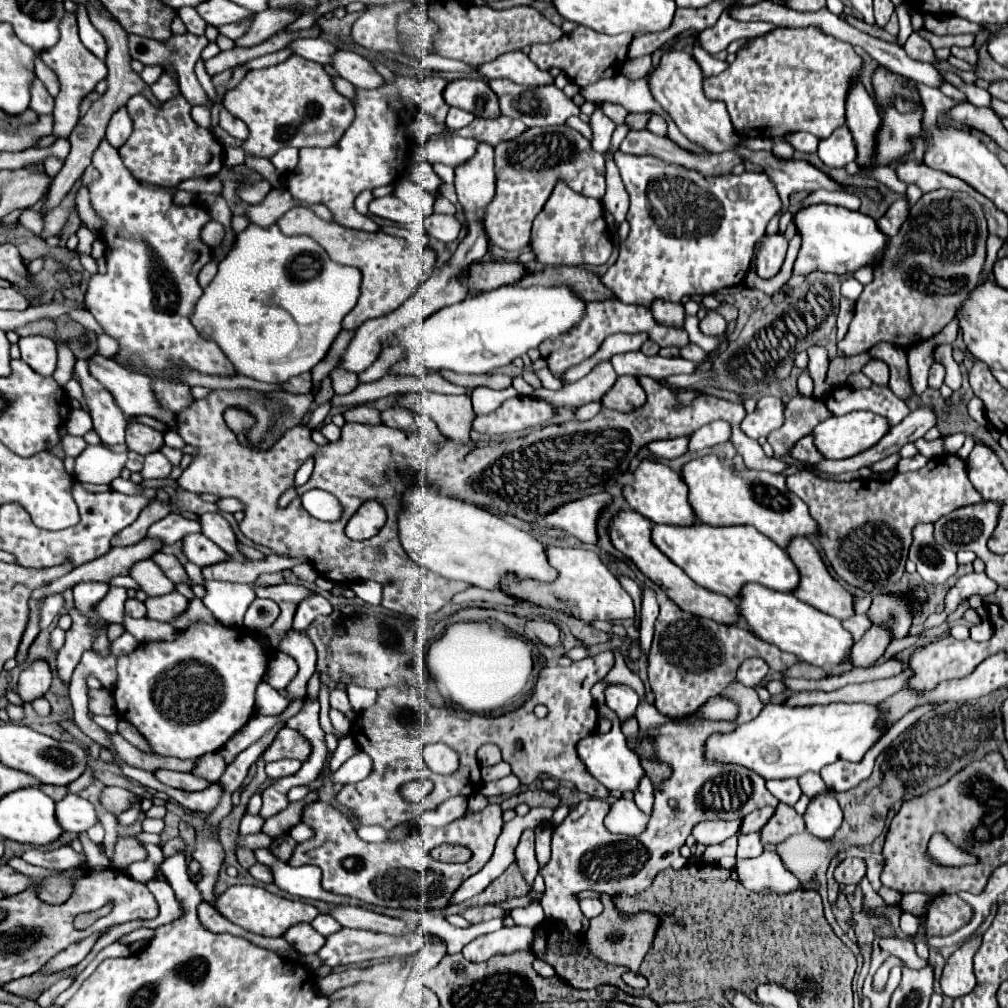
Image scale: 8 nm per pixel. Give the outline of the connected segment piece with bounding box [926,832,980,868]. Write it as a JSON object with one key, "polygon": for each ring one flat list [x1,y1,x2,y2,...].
{"polygon":[[938,832,930,838,928,848,926,848,926,856,938,864,938,866,972,866,978,864,978,856,966,852,964,848,960,848,958,844,950,842,946,834]]}

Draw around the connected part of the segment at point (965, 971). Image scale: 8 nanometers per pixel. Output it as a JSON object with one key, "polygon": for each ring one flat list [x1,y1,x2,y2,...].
{"polygon":[[972,936,948,958,942,978,940,978,942,992,946,996,958,998,975,988,977,981,973,972,973,958,976,950,980,948,981,942,981,936]]}

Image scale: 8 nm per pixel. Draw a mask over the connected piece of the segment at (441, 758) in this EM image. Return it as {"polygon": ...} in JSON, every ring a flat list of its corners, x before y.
{"polygon":[[428,744,428,748,424,750,424,760,434,772,442,774,450,774,458,768,458,754,446,744]]}

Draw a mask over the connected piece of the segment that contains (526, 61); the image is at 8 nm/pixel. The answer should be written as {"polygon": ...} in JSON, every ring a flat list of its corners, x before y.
{"polygon":[[508,52,500,58,478,66,486,78,508,78,524,86,548,86,554,84,554,76,546,70,540,70,524,52]]}

